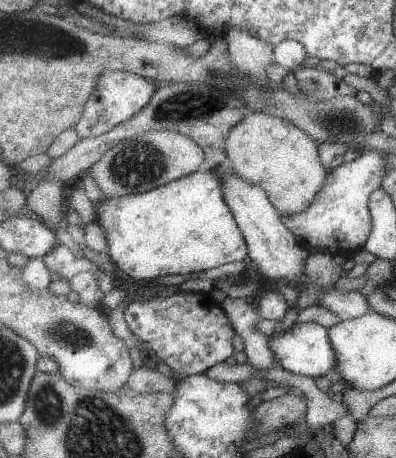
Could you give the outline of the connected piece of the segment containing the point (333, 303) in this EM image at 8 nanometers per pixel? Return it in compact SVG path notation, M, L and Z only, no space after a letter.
M335 285L329 289L326 297L319 305L335 311L343 321L365 316L373 307L370 298L365 292L336 290Z

